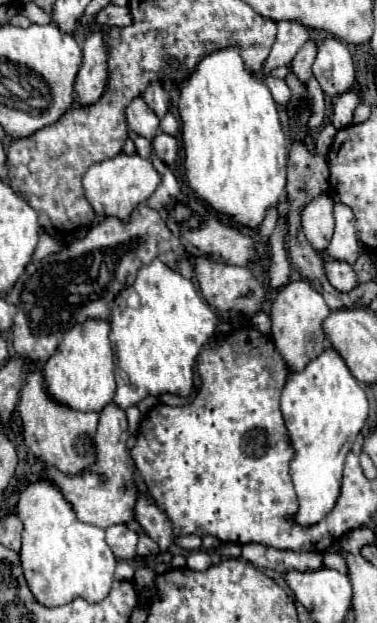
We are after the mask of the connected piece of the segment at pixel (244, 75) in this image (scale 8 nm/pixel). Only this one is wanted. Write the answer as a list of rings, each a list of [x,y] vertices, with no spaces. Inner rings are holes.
[[[228,46],[204,56],[190,76],[180,84],[178,112],[182,118],[182,142],[186,152],[186,176],[198,198],[214,210],[232,216],[236,222],[256,228],[262,224],[266,210],[286,194],[288,140],[282,132],[276,102],[262,78],[254,76],[240,56],[238,46]]]

